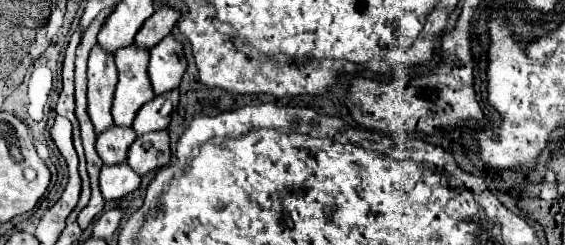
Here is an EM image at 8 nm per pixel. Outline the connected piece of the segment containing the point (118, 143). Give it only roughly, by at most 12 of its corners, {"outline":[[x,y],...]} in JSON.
{"outline":[[118,125],[98,135],[96,151],[106,165],[126,161],[136,139]]}

